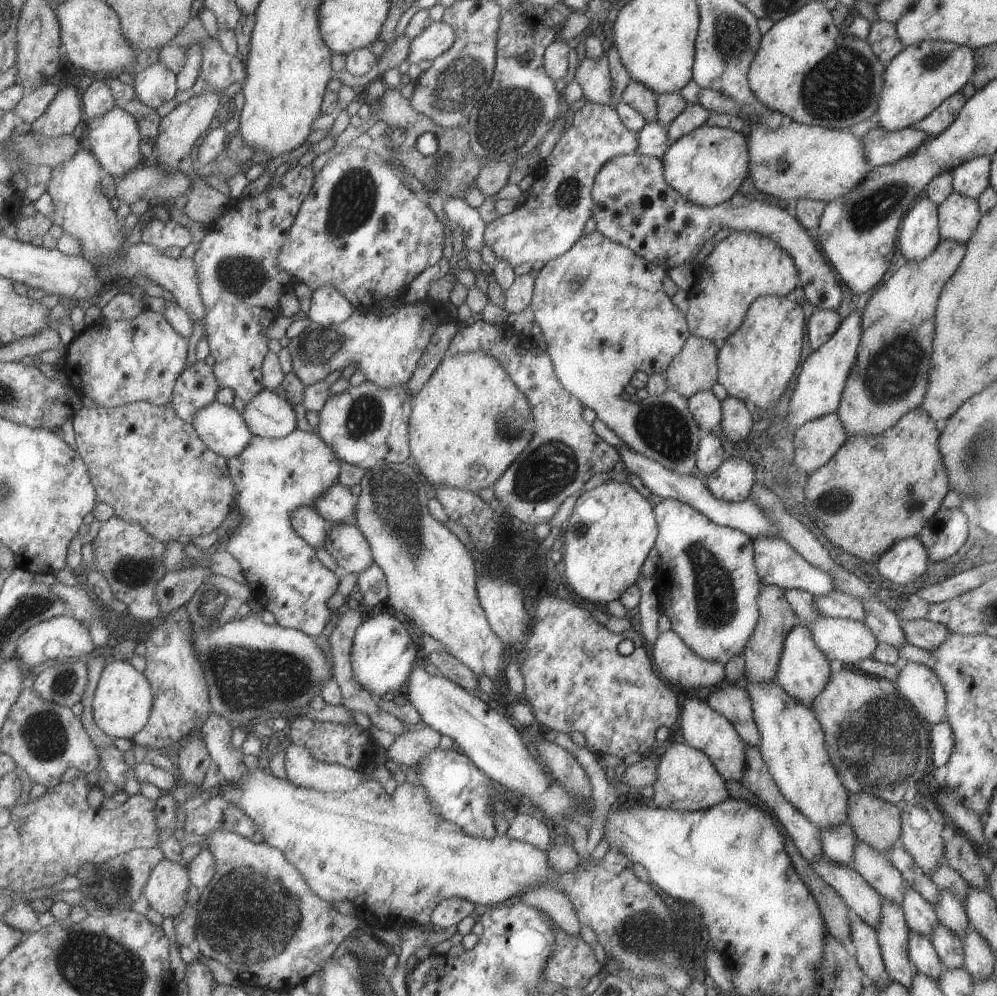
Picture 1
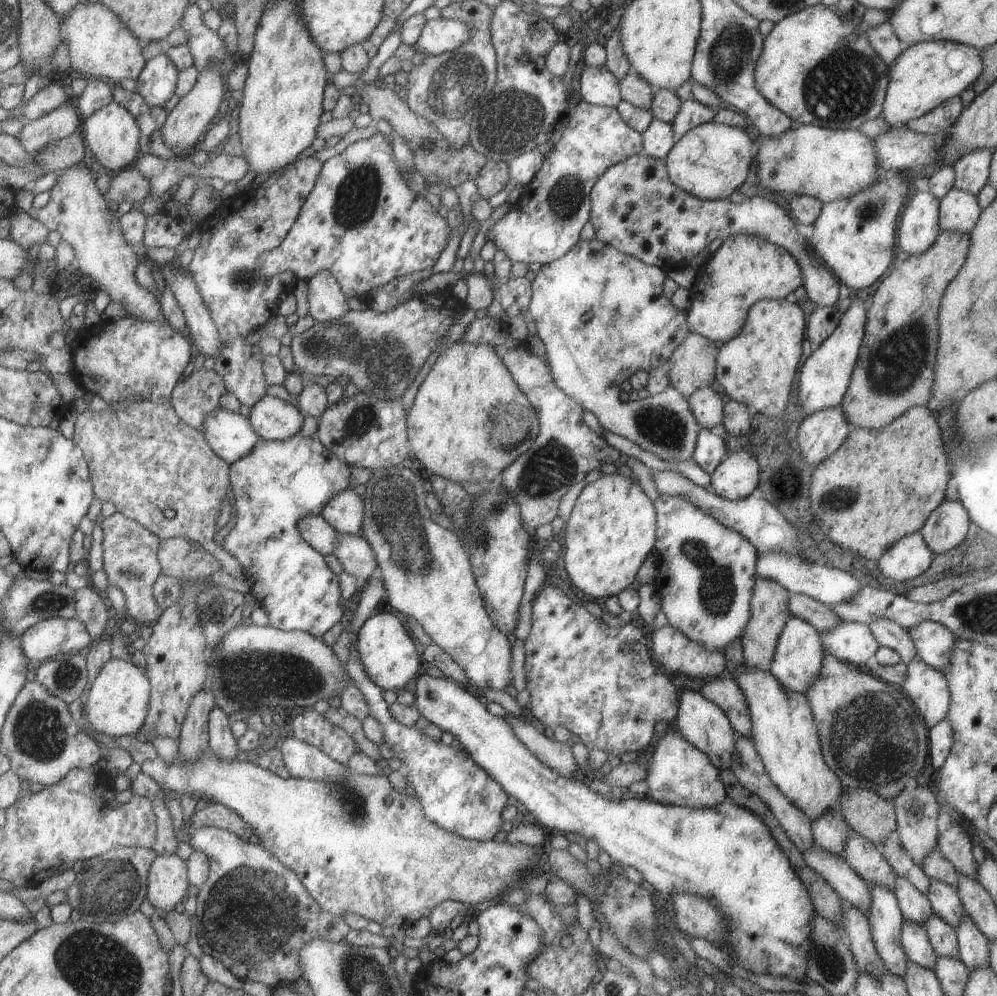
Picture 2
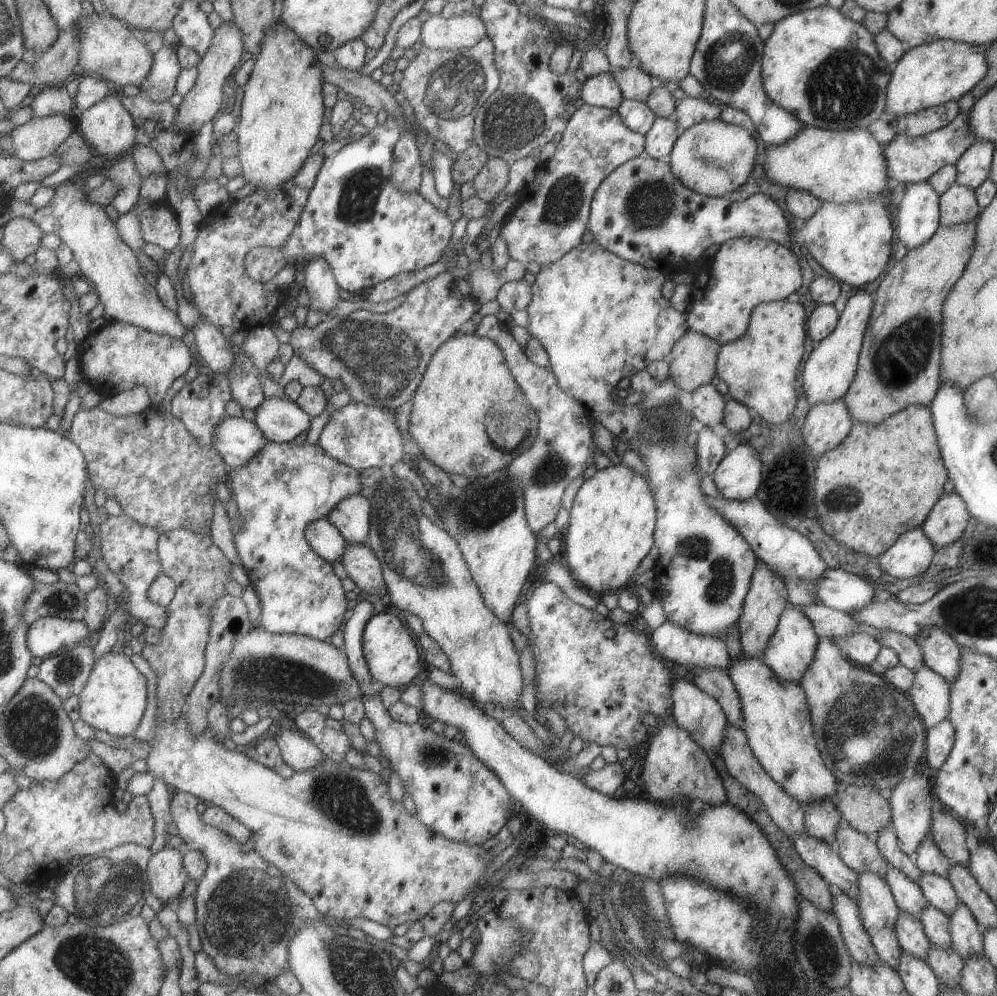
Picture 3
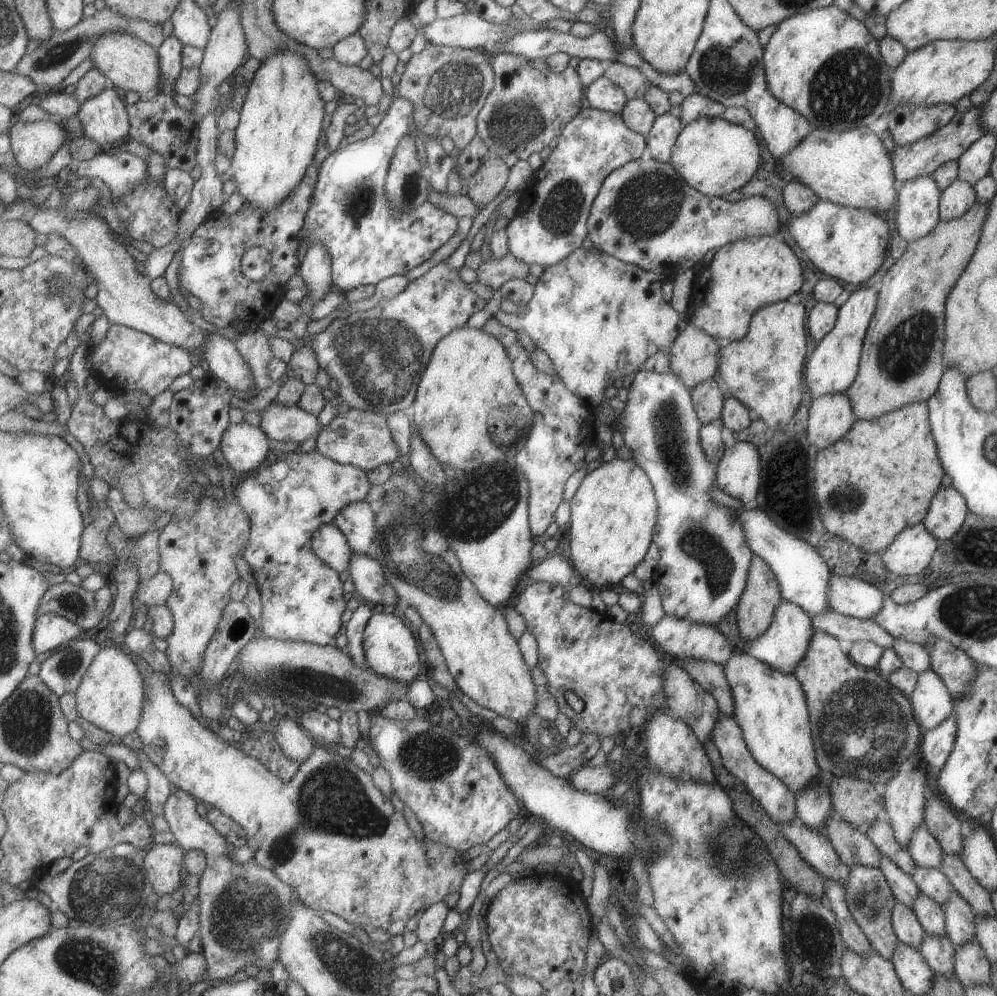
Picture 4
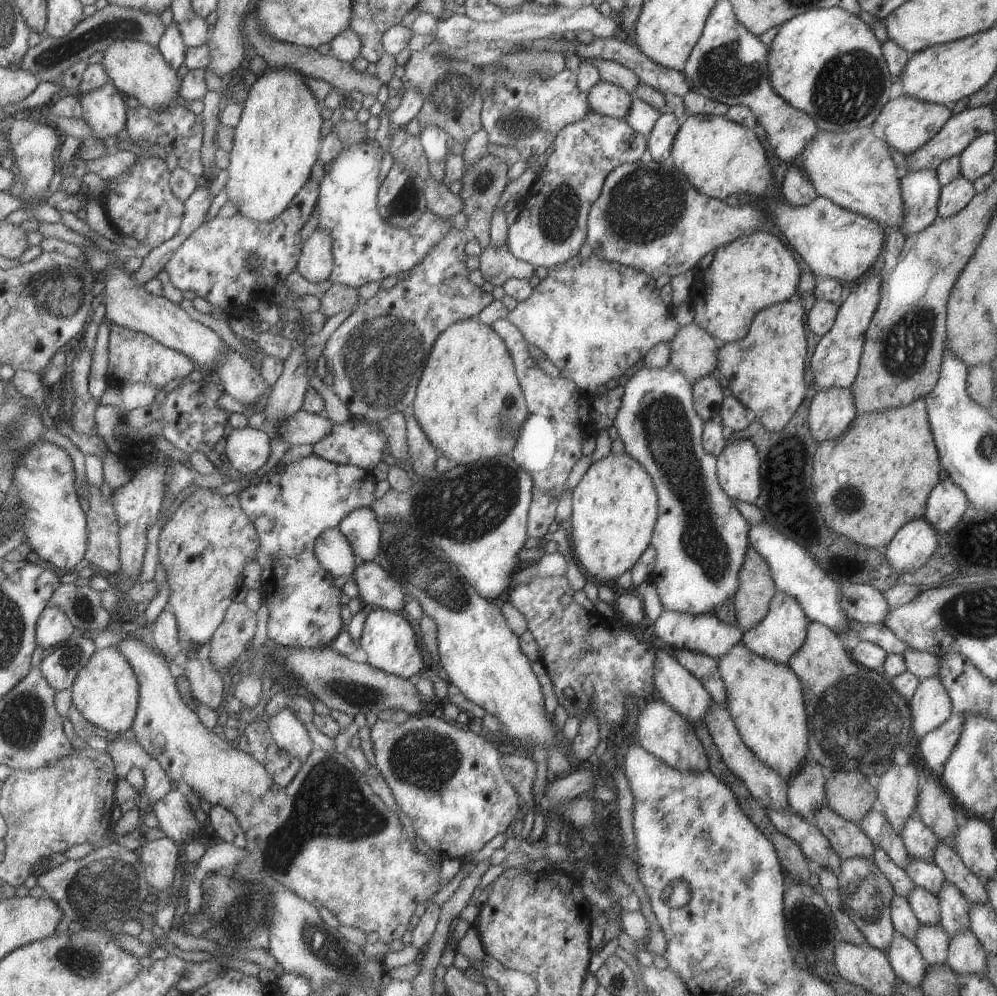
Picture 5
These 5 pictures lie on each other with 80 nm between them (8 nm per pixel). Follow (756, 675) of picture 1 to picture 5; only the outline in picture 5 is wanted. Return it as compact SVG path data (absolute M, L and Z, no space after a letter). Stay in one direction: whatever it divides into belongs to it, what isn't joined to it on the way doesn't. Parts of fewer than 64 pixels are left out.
M748 546L732 598L736 610L735 625L742 633L765 618L776 591L767 563L752 546Z

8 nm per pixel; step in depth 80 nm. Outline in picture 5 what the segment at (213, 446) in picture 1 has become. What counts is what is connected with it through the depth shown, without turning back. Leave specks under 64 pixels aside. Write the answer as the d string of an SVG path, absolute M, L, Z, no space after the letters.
M245 425L242 429L230 430L222 451L232 471L246 479L267 460L269 441L265 431Z

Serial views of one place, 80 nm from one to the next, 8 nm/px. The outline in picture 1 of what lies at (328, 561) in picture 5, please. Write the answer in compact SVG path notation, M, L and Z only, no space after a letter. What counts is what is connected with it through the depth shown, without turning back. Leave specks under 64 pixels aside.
M300 506L290 512L290 523L294 533L313 548L321 548L325 535L333 525L321 518L311 506Z

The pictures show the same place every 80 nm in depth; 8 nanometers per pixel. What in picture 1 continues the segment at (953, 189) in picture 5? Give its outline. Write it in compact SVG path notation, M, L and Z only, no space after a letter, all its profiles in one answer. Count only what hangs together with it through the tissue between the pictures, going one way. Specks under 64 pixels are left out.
M952 192L937 210L940 238L965 245L981 216L976 199Z

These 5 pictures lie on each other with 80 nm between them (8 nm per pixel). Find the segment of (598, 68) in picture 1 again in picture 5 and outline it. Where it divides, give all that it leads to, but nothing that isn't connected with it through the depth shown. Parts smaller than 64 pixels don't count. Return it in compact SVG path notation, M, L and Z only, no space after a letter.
M601 79L595 82L588 90L586 97L588 105L597 114L623 120L630 109L633 99L631 95L620 86Z

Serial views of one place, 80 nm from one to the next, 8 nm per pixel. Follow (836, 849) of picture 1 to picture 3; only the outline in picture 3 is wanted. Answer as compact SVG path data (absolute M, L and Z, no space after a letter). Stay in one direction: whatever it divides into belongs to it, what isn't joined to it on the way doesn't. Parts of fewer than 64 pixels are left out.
M833 800L823 801L804 810L805 833L819 842L834 845L836 830L843 820Z

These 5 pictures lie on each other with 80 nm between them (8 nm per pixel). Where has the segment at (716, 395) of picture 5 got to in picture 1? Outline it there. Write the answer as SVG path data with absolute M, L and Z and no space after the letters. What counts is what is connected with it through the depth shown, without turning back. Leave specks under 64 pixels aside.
M711 390L699 391L687 399L691 416L702 431L720 424L721 403Z

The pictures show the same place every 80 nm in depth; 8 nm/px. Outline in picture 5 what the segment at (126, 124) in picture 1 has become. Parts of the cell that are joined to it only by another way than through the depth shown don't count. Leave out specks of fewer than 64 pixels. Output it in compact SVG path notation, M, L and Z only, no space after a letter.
M113 82L79 96L84 108L82 118L95 136L103 140L106 136L125 136L131 110L127 106L126 96Z

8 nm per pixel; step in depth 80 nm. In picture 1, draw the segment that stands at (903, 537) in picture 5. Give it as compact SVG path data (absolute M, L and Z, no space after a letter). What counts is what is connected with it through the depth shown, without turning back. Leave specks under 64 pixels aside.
M911 537L890 546L874 567L885 580L904 585L919 578L928 564L927 553L918 537Z

